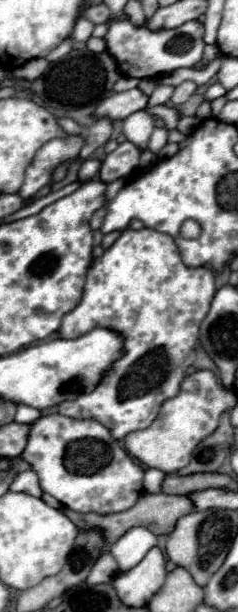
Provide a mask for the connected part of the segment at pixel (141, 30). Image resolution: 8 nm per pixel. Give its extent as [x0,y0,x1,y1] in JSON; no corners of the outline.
[105,17,203,79]

